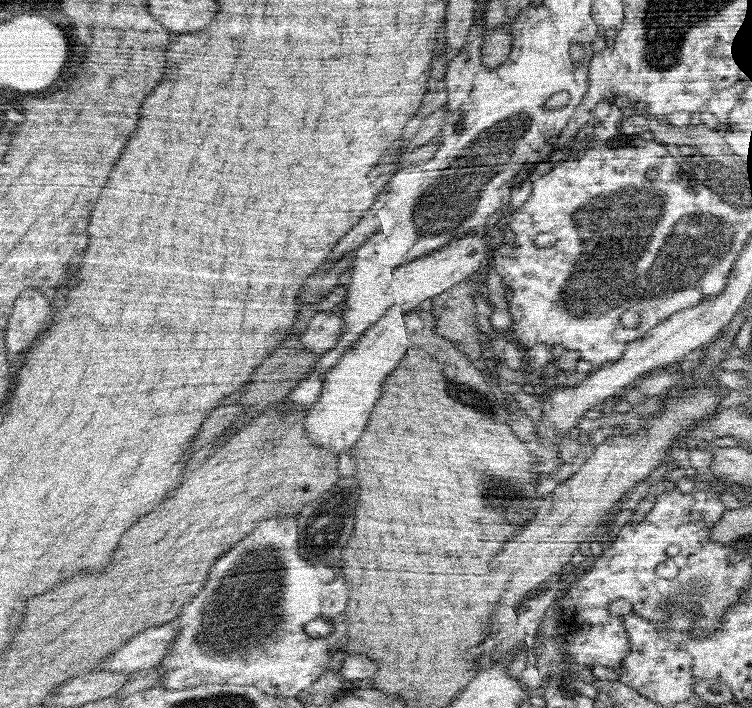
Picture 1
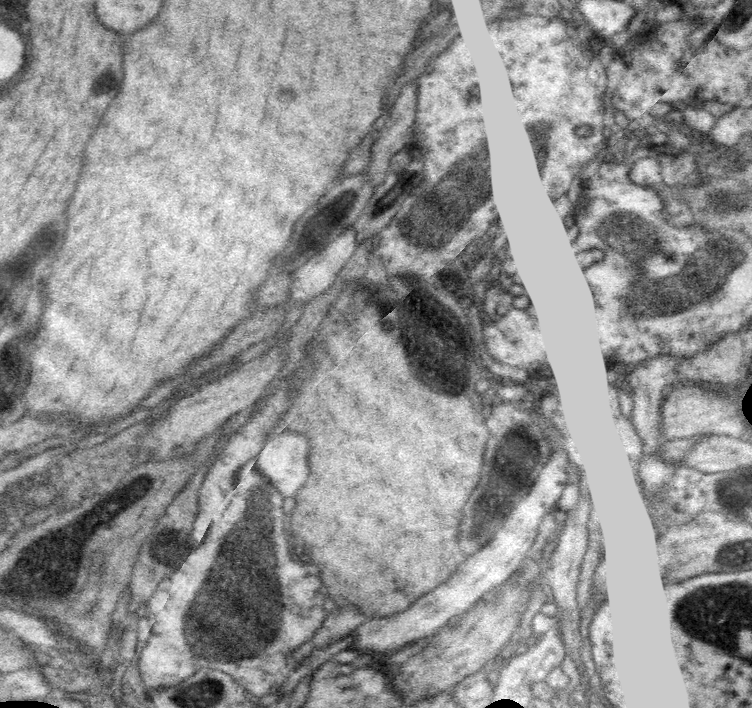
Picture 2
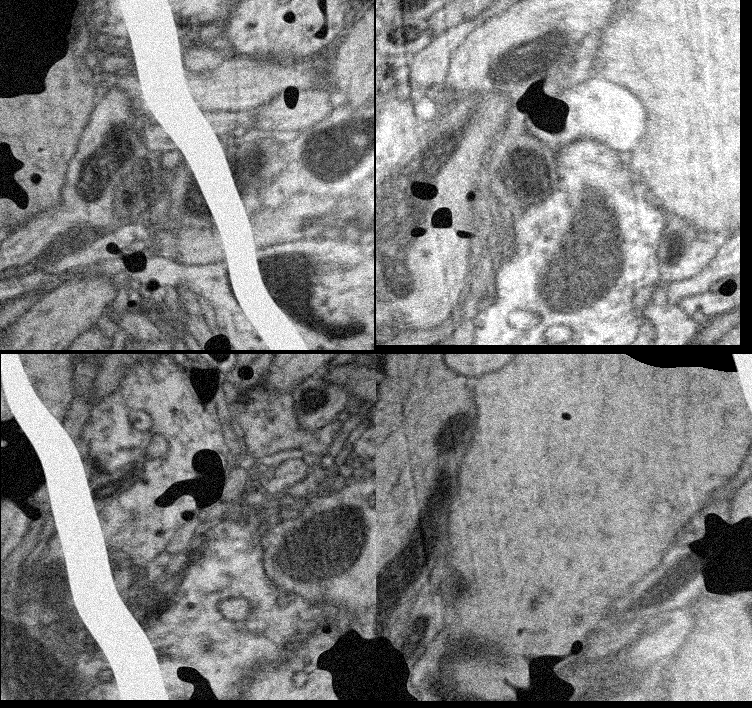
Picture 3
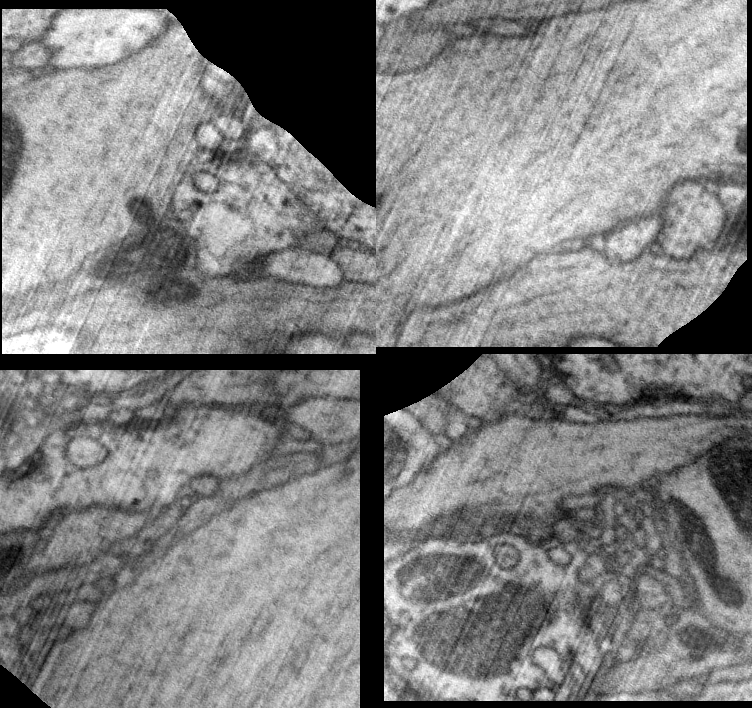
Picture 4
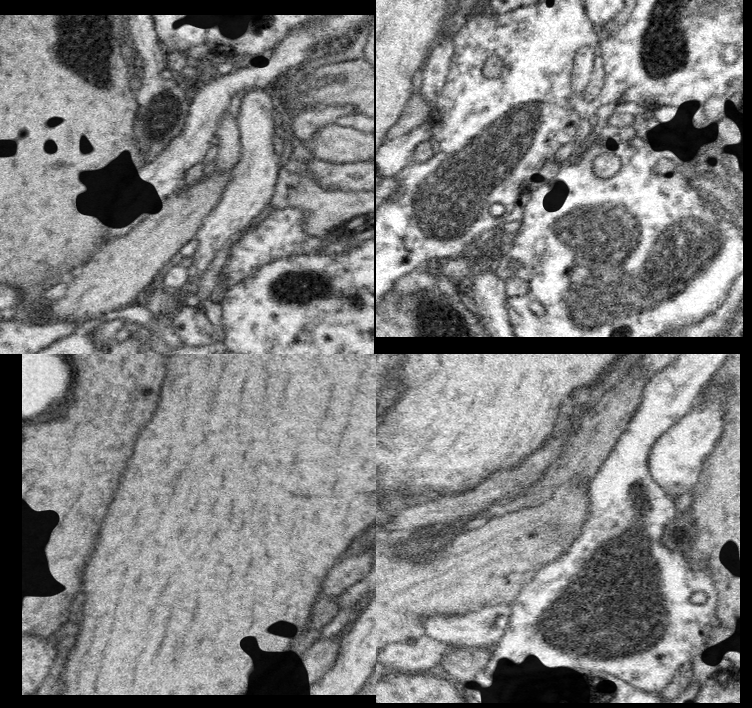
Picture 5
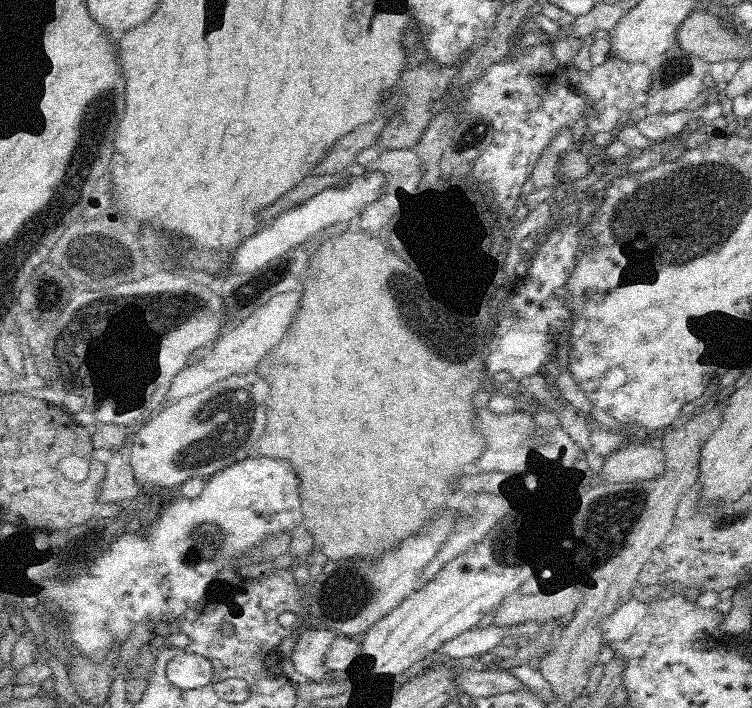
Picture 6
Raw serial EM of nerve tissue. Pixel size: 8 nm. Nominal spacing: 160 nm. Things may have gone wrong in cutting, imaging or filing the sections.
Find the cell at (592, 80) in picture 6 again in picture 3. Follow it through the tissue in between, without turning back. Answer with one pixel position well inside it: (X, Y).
(269, 421)

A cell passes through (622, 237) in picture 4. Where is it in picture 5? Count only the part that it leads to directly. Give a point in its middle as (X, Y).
(33, 657)

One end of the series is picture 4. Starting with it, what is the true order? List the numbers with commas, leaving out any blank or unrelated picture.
4, 1, 5, 2, 3, 6

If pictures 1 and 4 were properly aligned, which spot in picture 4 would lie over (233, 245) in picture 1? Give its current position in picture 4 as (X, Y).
(398, 175)

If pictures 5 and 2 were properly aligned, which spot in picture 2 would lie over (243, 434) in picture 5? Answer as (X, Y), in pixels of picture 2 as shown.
(215, 109)

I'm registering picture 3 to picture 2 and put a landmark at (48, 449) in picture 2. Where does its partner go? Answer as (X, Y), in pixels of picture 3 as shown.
(393, 67)

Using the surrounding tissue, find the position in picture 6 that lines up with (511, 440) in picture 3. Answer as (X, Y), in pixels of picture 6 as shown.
(168, 100)

